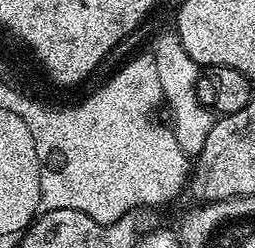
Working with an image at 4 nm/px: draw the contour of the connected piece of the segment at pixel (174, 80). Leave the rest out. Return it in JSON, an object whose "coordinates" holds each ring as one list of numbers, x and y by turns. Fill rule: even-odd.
{"coordinates":[[159,33,152,43,154,43,152,53,156,60,156,72,162,89,162,101,165,109,170,109,169,121,176,136,176,144,180,144,180,148,187,156,197,156,204,148,204,140,208,140,208,132,212,132,216,121,211,107,203,99,203,103,198,99,200,67,192,60,192,56,188,56,188,52,184,52,184,44,180,44,177,33,162,35]]}

